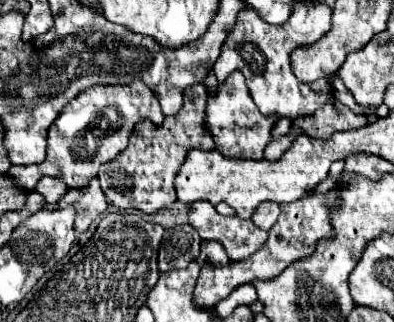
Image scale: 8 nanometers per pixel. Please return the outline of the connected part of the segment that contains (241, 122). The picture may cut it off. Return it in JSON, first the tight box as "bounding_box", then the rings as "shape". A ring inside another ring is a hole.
{"bounding_box":[206,71,276,159],"shape":[[[234,71],[228,77],[228,81],[218,87],[218,93],[214,97],[208,97],[206,125],[216,141],[216,149],[222,155],[242,157],[242,159],[262,159],[264,149],[272,139],[272,127],[276,125],[276,119],[262,115],[254,101],[250,101],[244,75],[240,71]]]}

